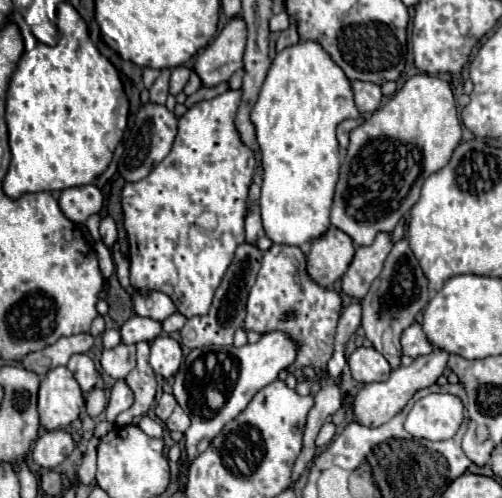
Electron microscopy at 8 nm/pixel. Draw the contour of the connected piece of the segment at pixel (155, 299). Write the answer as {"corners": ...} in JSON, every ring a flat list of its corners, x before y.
{"corners":[[152,290,148,294,134,296,134,310,138,316,150,316,154,320,166,320,170,314,176,312,174,302,158,290]]}

